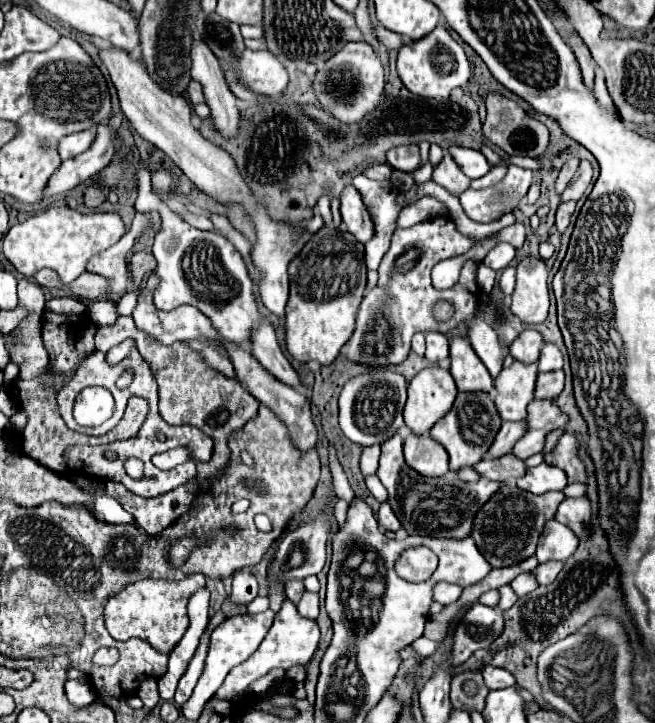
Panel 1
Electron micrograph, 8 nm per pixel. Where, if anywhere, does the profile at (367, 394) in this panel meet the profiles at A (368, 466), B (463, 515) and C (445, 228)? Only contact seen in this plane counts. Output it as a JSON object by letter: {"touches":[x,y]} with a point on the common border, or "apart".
{"A":{"touches":[371,445]},"B":{"touches":[390,438]},"C":{"touches":[379,366]}}

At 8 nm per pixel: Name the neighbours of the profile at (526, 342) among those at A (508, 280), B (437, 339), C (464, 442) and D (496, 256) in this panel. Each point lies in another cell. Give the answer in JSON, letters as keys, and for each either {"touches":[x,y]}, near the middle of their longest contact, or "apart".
{"A":"apart","B":"apart","C":"apart","D":"apart"}

